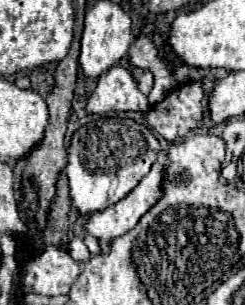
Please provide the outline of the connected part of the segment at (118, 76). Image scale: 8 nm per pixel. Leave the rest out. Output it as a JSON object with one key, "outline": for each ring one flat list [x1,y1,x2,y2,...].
{"outline":[[112,67,104,73,90,95,86,111,92,115,102,115,108,111,146,111,148,101,136,87,132,73,126,67]]}

